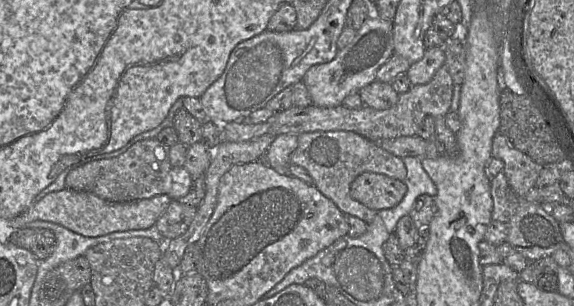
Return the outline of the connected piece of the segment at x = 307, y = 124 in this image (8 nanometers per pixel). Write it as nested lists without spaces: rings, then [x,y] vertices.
[[[444,64],[428,83],[411,86],[409,91],[399,94],[397,103],[389,109],[376,110],[366,105],[359,109],[350,109],[343,105],[331,108],[315,105],[292,106],[287,110],[275,112],[268,119],[268,133],[278,136],[315,131],[353,131],[373,142],[401,136],[415,136],[426,116],[445,116],[450,111],[453,87],[453,80]]]

